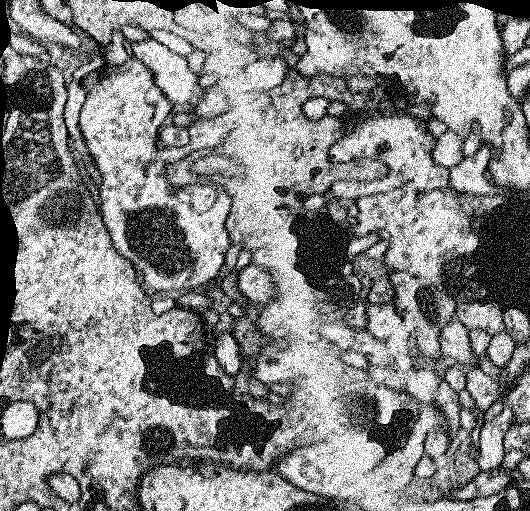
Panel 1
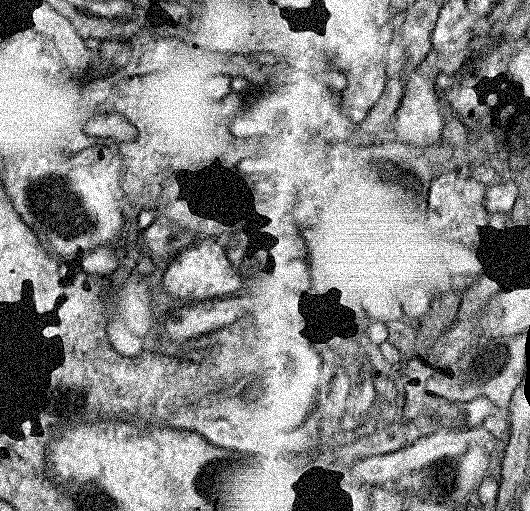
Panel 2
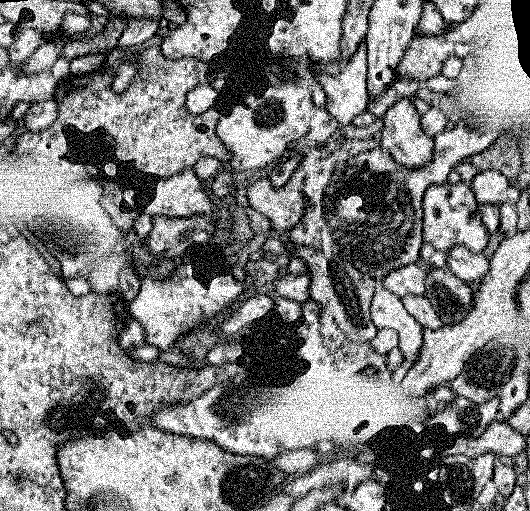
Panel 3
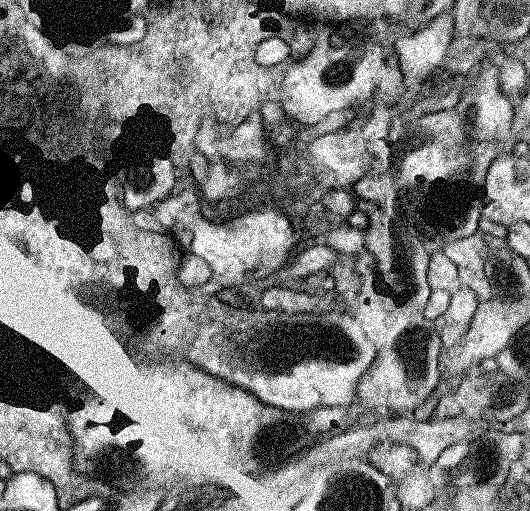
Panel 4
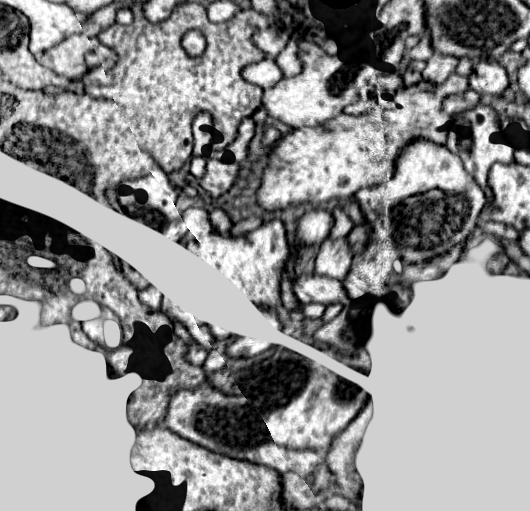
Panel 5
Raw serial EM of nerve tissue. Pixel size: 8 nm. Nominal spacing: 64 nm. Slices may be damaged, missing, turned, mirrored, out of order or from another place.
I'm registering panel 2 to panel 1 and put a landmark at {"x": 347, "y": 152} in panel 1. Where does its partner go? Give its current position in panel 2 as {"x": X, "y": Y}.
{"x": 253, "y": 127}

